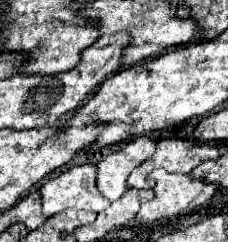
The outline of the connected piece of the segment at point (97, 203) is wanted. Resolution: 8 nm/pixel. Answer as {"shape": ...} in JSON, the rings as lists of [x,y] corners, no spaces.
{"shape":[[[84,163],[66,169],[58,177],[46,181],[40,187],[42,195],[42,215],[52,217],[64,209],[86,209],[100,213],[110,205],[102,195],[98,195],[94,185],[94,165]]]}

